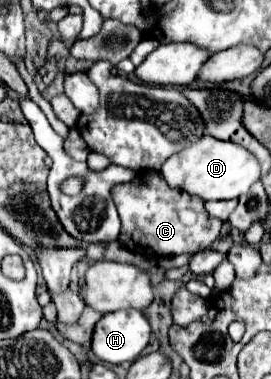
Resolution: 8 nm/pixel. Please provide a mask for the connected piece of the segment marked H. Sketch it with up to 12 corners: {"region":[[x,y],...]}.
{"region":[[137,309],[105,313],[91,351],[105,363],[133,363],[151,327]]}

